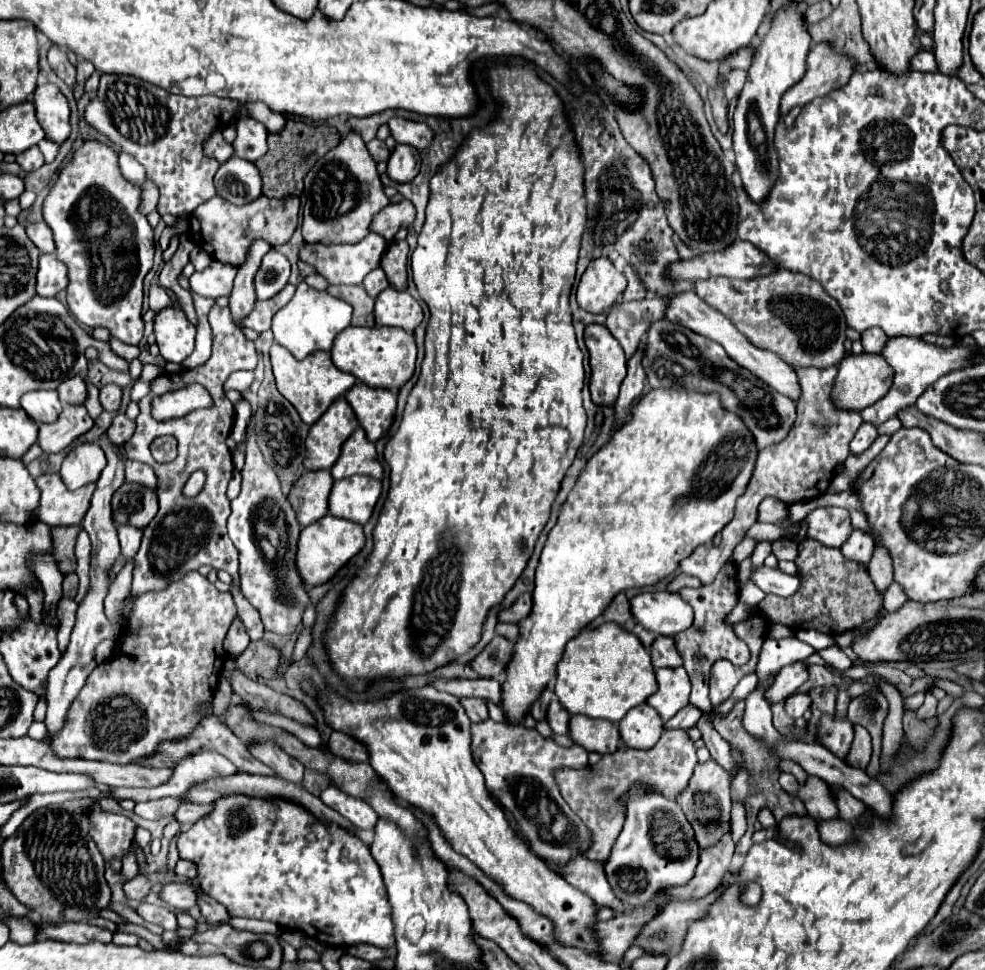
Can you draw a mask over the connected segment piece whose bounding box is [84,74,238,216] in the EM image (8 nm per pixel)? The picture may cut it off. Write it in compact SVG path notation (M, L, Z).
M102 74L98 92L86 106L84 120L146 168L146 174L160 190L160 214L190 216L194 206L216 196L212 178L220 162L202 154L202 142L210 132L232 122L236 106L238 102L226 102L226 98L218 96L176 96L134 76Z

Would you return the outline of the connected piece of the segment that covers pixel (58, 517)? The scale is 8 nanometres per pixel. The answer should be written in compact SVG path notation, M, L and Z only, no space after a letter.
M42 474L36 478L42 492L36 520L48 526L78 526L88 512L94 484L86 484L76 492L68 492L58 474Z

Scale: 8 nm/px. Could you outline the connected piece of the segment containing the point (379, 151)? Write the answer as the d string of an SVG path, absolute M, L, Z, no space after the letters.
M374 138L368 142L366 146L371 156L377 163L381 161L387 161L389 159L390 151L384 141Z

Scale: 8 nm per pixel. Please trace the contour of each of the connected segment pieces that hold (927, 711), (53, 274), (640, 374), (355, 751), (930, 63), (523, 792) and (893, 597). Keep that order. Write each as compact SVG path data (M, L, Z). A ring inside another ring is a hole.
M926 694L924 704L916 710L918 716L920 716L920 718L934 718L934 716L936 716L936 704L938 704L938 700L936 700L932 694Z
M42 254L36 274L36 294L56 296L56 292L66 288L66 266L54 258L54 254Z
M640 346L636 350L636 354L628 360L628 374L626 374L622 386L620 386L620 396L614 404L614 406L618 406L618 410L628 410L632 400L638 398L642 388L644 388L646 372L644 372L644 366L642 366L642 358L644 358L644 348Z
M334 730L330 734L328 750L336 756L342 756L342 758L354 760L354 762L368 762L368 758L370 758L366 744L362 744L356 738L352 738L350 734L344 734L344 732L338 732L338 730Z
M920 50L916 56L912 56L910 70L918 70L918 72L938 72L938 64L934 60L934 54L932 52L926 52L926 50Z
M488 718L486 722L472 724L470 748L476 766L486 778L488 792L504 806L510 818L516 820L520 832L540 858L544 858L548 864L564 866L578 852L584 854L584 850L592 844L590 830L564 802L552 778L552 772L558 766L588 766L588 752L582 746L572 744L570 748L564 748L522 724L500 726ZM572 846L574 850L570 850Z
M892 584L884 594L884 608L886 612L896 612L906 602L906 596L902 594L902 588L898 584Z

